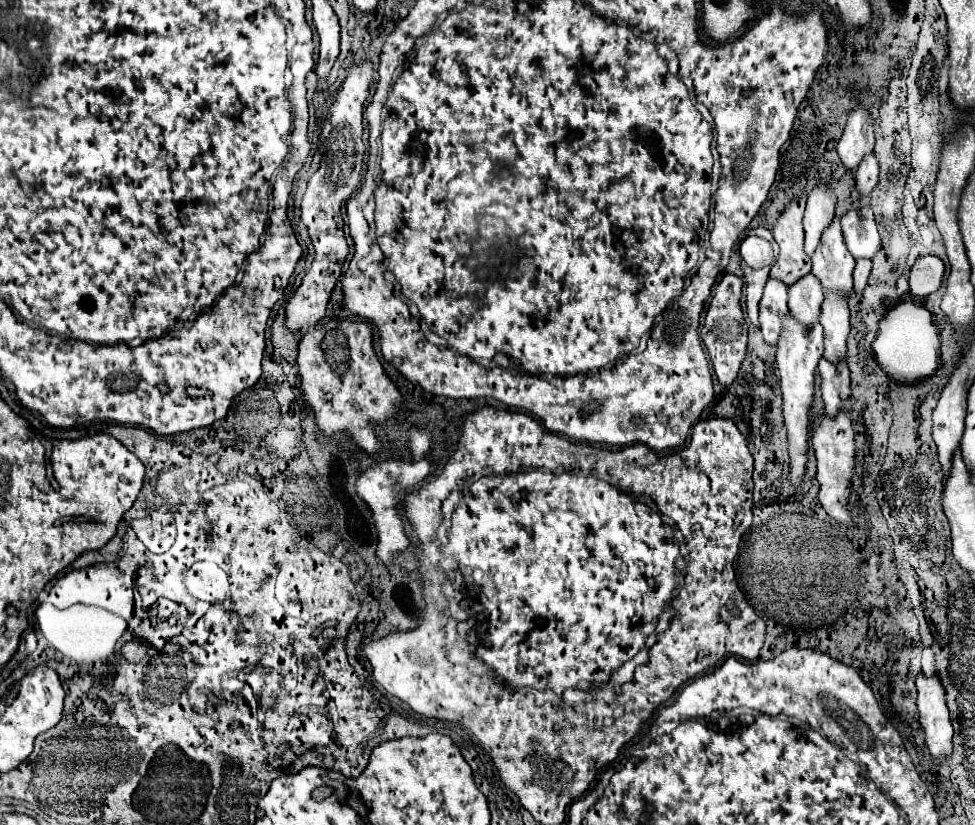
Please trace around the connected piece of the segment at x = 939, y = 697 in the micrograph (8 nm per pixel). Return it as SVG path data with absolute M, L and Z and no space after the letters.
M937 676L917 678L919 724L925 732L925 746L933 760L947 760L953 752L953 724L945 706L945 690Z

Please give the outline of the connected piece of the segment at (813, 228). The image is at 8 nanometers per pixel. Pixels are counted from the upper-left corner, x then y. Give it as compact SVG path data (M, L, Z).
M819 186L809 194L803 218L807 256L811 256L819 246L821 234L827 230L827 226L833 220L833 210L835 210L835 196L827 186Z

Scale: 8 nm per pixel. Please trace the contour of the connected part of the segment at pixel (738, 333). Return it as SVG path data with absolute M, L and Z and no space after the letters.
M725 274L719 280L719 284L715 286L713 298L709 302L709 308L707 308L705 326L701 330L701 340L707 346L717 380L723 386L731 386L731 382L737 378L737 372L747 352L747 324L745 324L745 316L741 310L741 286L743 286L741 278L733 274Z

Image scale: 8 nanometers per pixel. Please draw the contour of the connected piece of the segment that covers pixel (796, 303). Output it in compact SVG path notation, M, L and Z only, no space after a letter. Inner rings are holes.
M813 274L803 276L799 282L795 282L789 288L789 310L791 310L791 316L799 324L803 324L807 328L817 324L821 304L823 304L821 284Z

